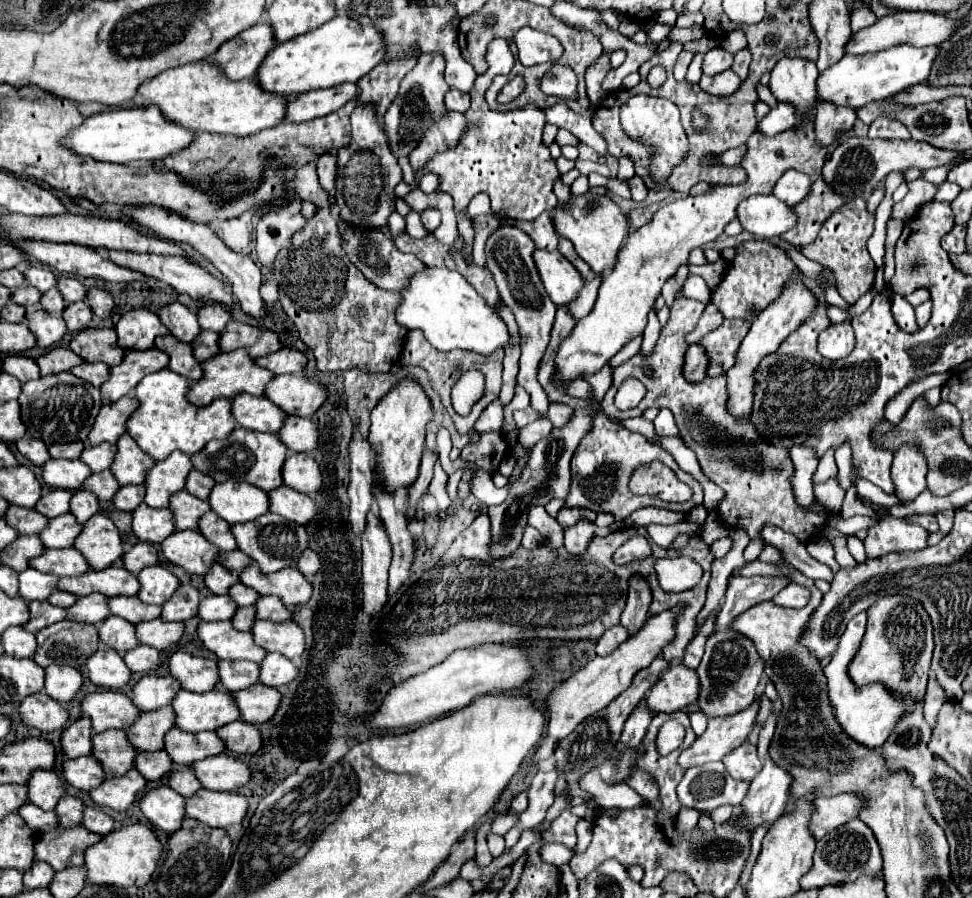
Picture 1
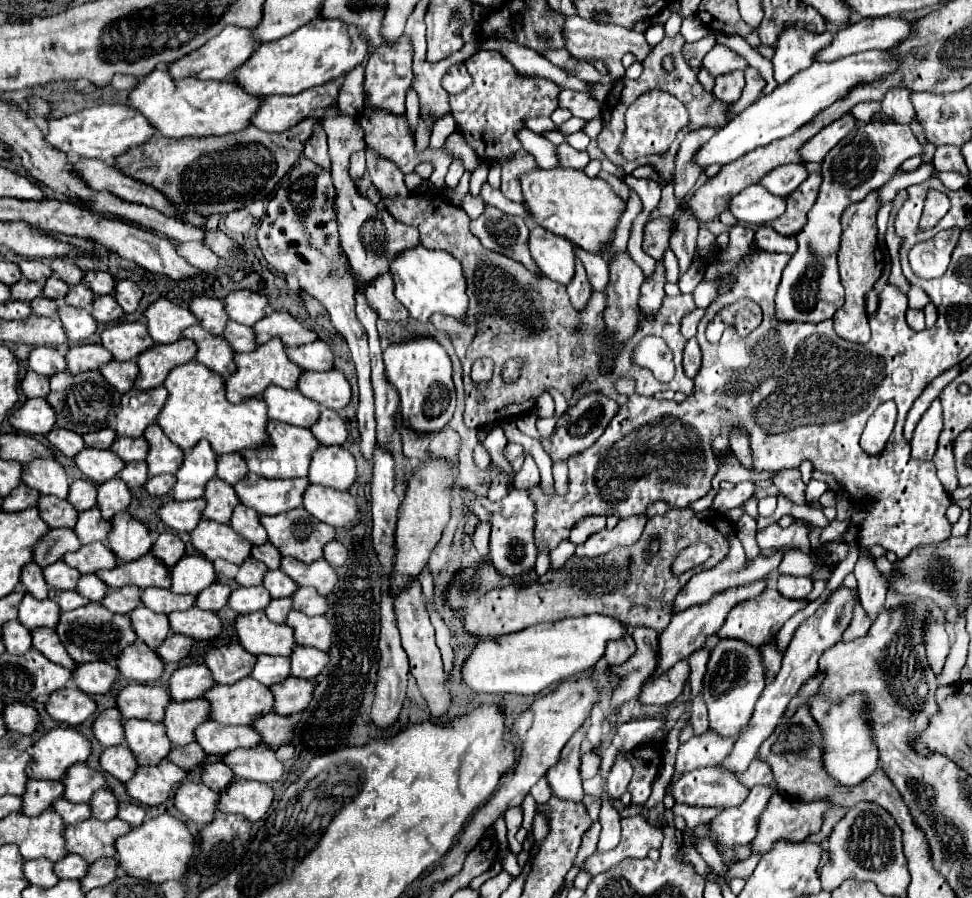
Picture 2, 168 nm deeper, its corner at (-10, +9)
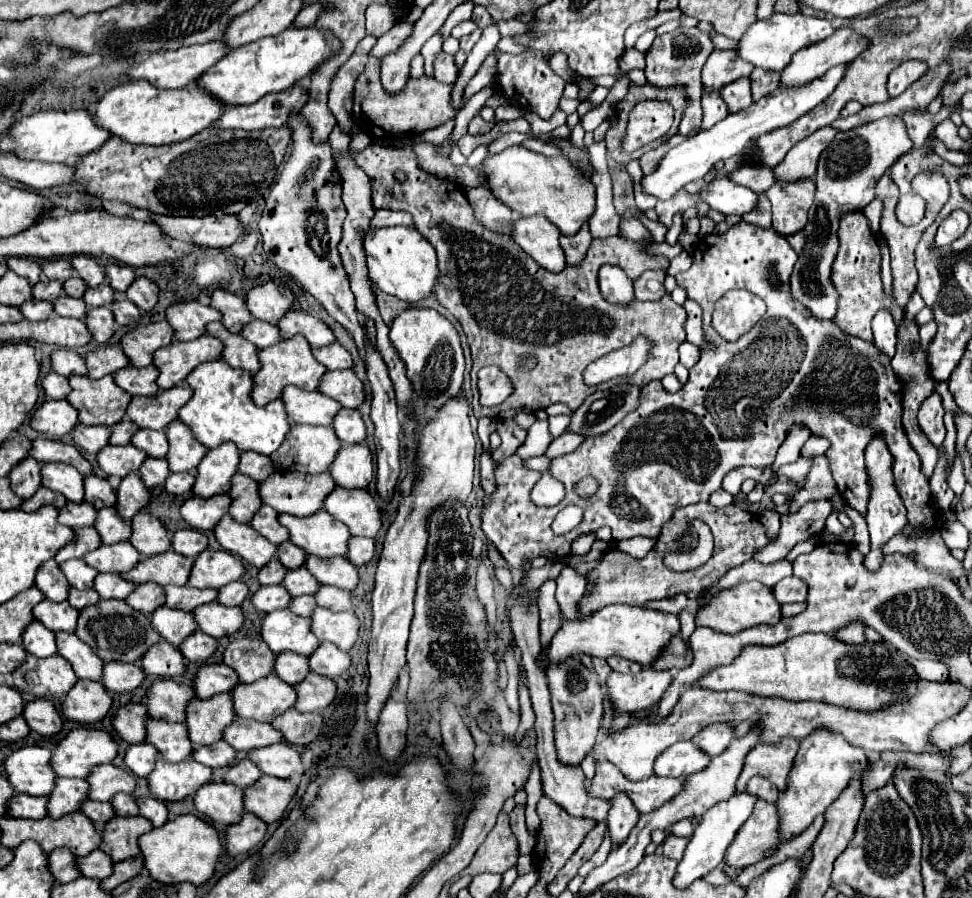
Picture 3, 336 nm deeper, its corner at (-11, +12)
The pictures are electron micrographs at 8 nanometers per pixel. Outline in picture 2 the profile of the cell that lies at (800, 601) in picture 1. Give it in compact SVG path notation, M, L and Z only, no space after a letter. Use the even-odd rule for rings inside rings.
M780 576L778 578L778 592L784 598L802 600L812 590L812 580L804 576Z

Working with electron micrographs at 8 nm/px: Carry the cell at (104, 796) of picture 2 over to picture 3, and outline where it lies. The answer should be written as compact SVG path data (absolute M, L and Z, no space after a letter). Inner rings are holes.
M117 793L113 799L111 799L111 805L113 805L113 811L115 815L137 815L137 807L135 807L135 799L127 793Z

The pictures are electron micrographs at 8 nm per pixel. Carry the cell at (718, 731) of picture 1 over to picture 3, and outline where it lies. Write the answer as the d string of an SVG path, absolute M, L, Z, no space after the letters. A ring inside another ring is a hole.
M679 741L671 745L655 761L655 775L659 777L689 777L701 771L711 761L711 755L701 751L693 741Z

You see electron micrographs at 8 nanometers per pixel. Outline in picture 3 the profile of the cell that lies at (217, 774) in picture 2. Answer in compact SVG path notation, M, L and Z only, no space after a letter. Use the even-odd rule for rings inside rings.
M241 759L237 761L233 767L227 769L227 775L225 775L225 783L233 783L233 785L239 785L239 787L249 787L251 783L255 783L263 773L259 771L259 767L255 767L249 759Z

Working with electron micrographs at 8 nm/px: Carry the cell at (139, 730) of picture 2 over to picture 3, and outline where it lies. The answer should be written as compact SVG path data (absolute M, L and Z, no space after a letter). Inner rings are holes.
M145 721L147 743L151 743L165 761L179 763L187 759L193 751L193 743L187 739L187 727L183 723L167 723L167 721Z

